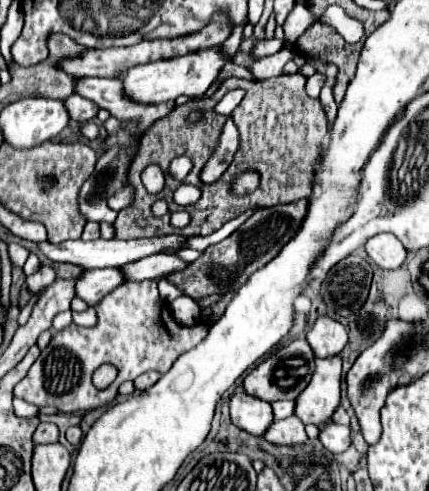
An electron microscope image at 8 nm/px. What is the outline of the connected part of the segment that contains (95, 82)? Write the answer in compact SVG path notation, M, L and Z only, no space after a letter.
M76 78L74 92L82 98L96 100L100 108L106 108L112 112L112 116L120 120L142 120L140 128L142 132L156 122L158 118L166 116L174 102L168 104L156 104L156 106L142 106L142 104L130 104L122 96L122 80L120 78Z

